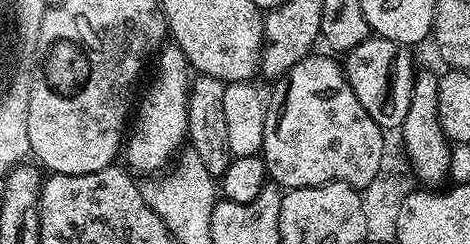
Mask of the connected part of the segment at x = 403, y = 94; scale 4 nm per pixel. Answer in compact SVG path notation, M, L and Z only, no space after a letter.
M372 35L349 50L342 62L349 87L353 87L353 95L357 95L361 107L365 107L365 111L369 111L371 118L385 131L398 130L409 111L417 72L417 65L411 62L411 53L412 50L406 45Z

